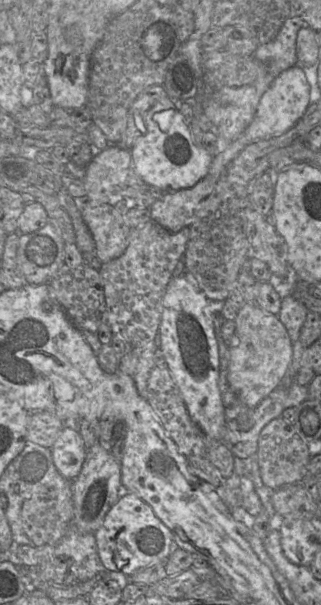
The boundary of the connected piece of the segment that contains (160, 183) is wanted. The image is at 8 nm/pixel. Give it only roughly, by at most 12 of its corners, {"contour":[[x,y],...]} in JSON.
{"contour":[[176,103],[146,115],[133,169],[156,190],[195,186],[214,155]]}

